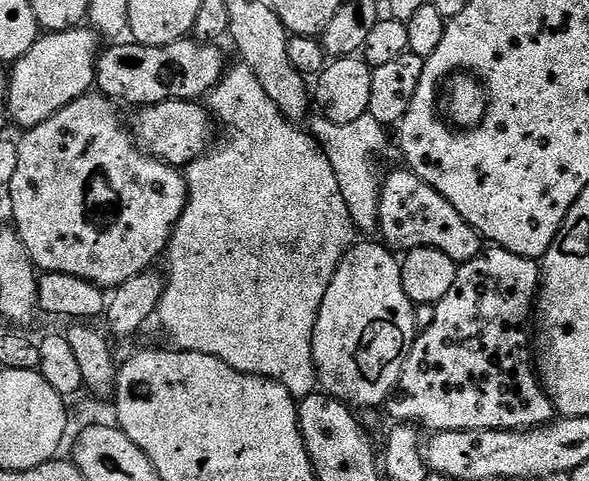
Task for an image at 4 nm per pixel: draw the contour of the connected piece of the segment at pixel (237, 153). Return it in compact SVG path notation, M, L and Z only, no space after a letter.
M243 61L237 62L237 67L229 66L220 79L220 84L212 88L206 99L207 106L214 116L215 122L224 126L224 140L217 142L204 156L189 163L186 168L188 180L188 204L182 217L172 231L172 239L168 242L166 260L166 282L160 302L158 320L168 329L168 335L173 339L175 346L181 351L206 353L210 357L218 357L226 361L234 369L244 375L261 375L267 379L278 381L286 385L293 399L299 401L307 395L315 395L318 391L316 365L314 363L314 325L318 321L318 309L322 309L322 301L326 297L326 289L330 289L330 281L334 281L334 273L346 257L352 244L357 242L358 230L351 220L350 212L346 207L342 189L338 185L338 178L334 175L334 168L327 160L326 153L303 126L297 125L288 119L274 105L274 101L262 89L262 81L254 77L254 73Z

